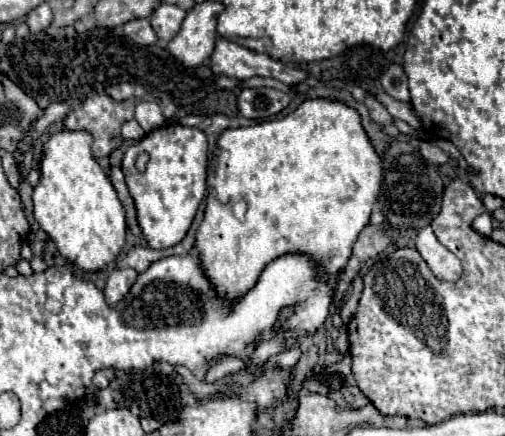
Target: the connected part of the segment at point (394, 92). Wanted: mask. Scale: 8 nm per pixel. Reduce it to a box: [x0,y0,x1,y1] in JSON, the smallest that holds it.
[380,64,410,102]

